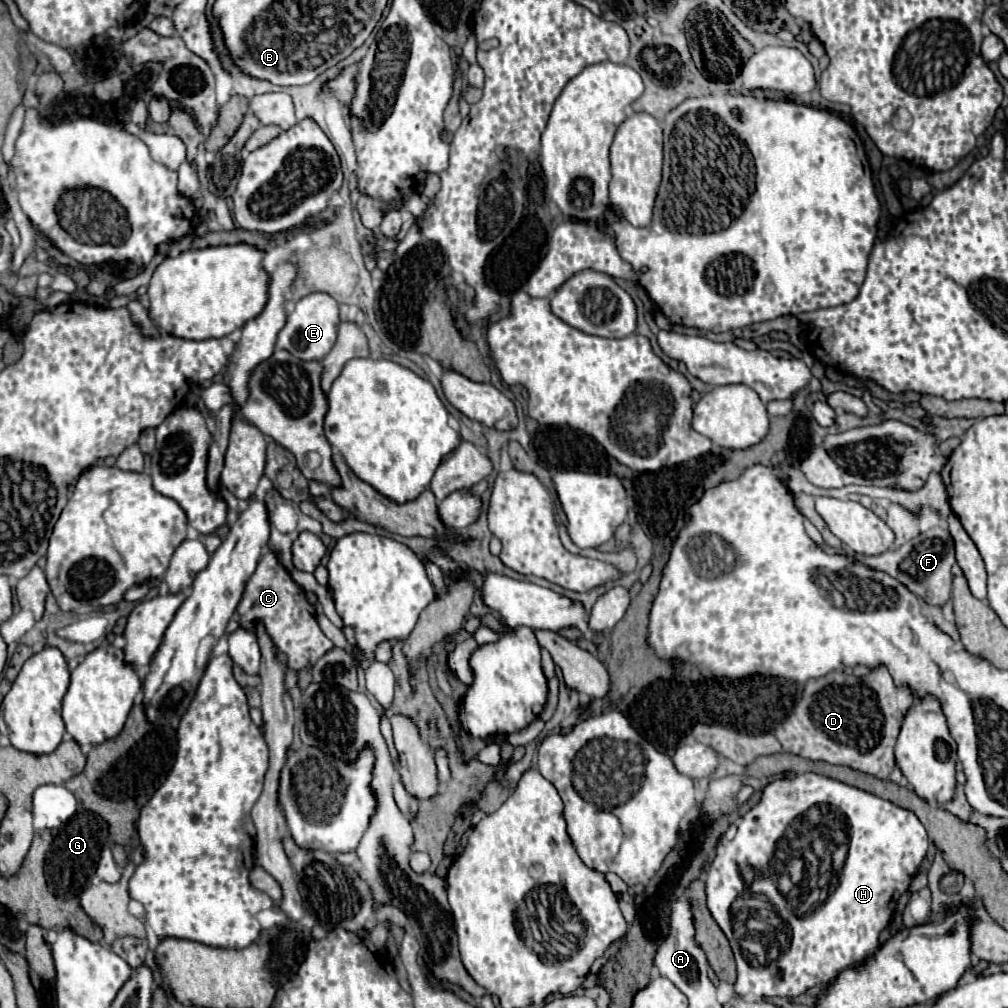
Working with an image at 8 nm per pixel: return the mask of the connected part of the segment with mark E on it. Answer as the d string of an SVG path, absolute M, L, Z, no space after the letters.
M310 293L294 305L294 311L288 315L286 325L278 333L276 345L302 361L322 361L326 353L330 353L330 349L334 347L338 335L338 323L340 323L340 311L336 299L332 299L328 293Z

